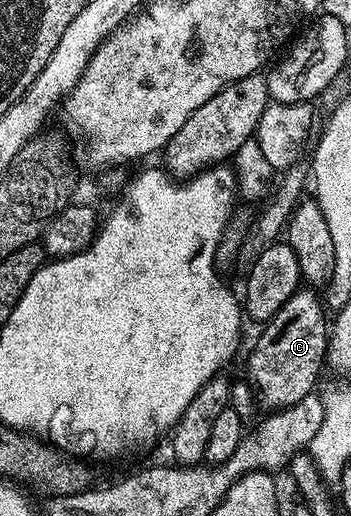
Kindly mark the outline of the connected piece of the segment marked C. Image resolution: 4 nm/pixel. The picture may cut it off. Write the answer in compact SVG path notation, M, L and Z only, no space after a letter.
M300 288L294 292L292 298L263 327L265 329L250 354L246 378L259 405L266 406L269 411L282 411L288 405L295 405L302 398L311 395L322 368L324 370L327 361L326 352L329 348L329 323L328 318L326 320L327 313L323 299L313 292L315 291L310 288Z

